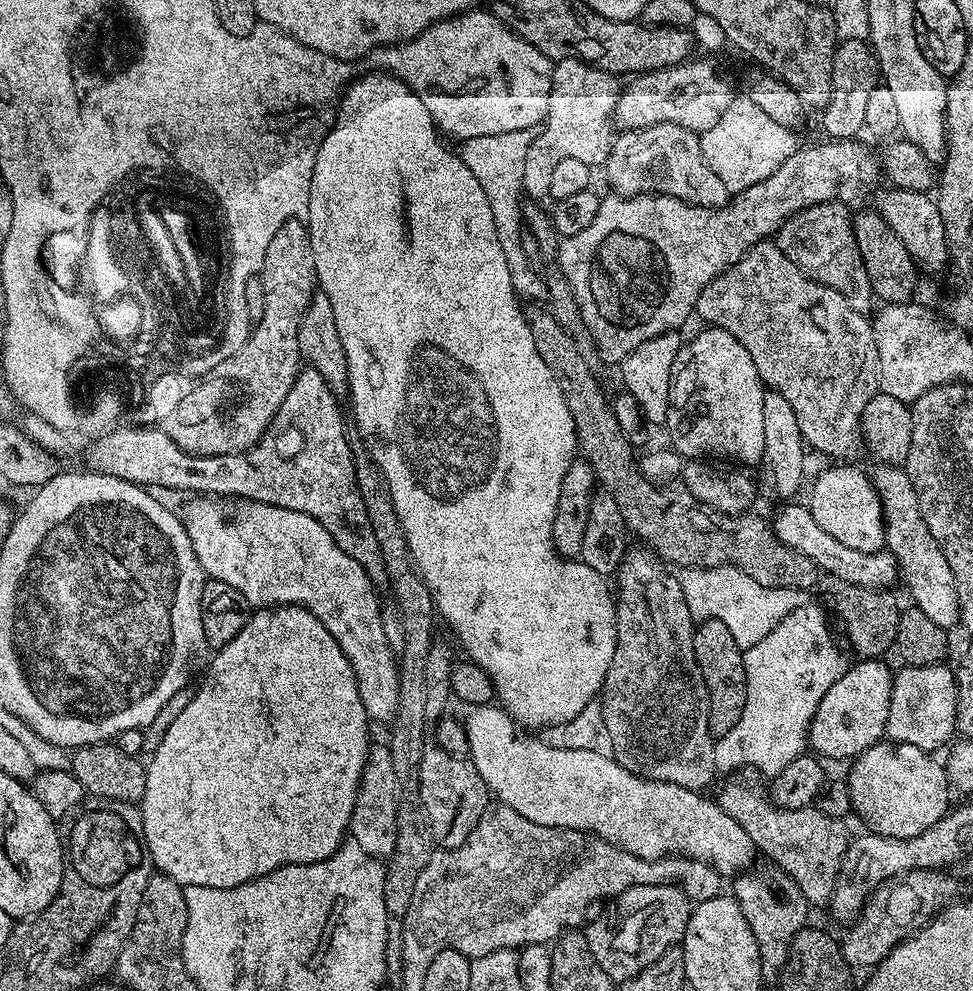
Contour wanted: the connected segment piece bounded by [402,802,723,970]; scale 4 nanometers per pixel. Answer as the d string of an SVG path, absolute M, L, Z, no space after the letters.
M499 802L493 803L484 811L482 818L478 818L478 826L474 826L470 838L466 838L462 846L433 851L426 862L426 870L418 874L406 921L403 963L413 964L417 970L423 969L432 961L433 951L441 948L453 948L466 957L475 958L497 952L499 948L519 950L525 944L548 944L565 930L579 929L589 919L595 900L607 901L636 884L678 882L693 905L721 895L723 877L706 862L689 856L663 856L653 860L638 858L597 836L591 837L590 843L612 855L608 860L608 872L604 868L592 868L585 876L568 876L572 859L576 856L572 840L574 833L568 828L538 826L538 822L522 818L518 810Z

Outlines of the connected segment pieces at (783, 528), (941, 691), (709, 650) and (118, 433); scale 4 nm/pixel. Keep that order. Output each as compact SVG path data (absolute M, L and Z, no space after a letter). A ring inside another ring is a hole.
M788 502L785 508L780 508L776 512L776 517L771 517L772 532L786 546L790 546L792 550L798 550L800 554L806 554L806 558L810 558L810 562L814 562L817 569L821 573L833 576L834 578L842 578L846 582L854 582L858 586L866 586L867 588L878 588L888 590L893 587L892 583L900 580L900 568L896 564L896 559L892 553L887 550L881 550L874 553L854 550L853 547L846 546L845 543L838 542L833 535L826 534L818 523L814 522L814 515L807 503L792 504L796 502Z
M945 663L922 667L903 665L893 675L890 711L885 735L898 744L918 746L924 751L943 749L956 732L957 686L955 671ZM952 736L952 737L951 737Z
M701 620L695 625L692 641L694 642L694 658L698 662L698 670L702 674L702 682L706 682L708 691L708 725L713 738L725 736L738 718L742 718L742 706L746 706L746 670L744 654L734 642L734 634L722 626L717 620Z
M121 429L106 431L101 440L96 440L92 444L91 467L104 472L107 476L117 476L128 480L131 484L151 486L153 489L178 487L180 459L185 459L186 454L165 432L151 431L145 431L142 436Z

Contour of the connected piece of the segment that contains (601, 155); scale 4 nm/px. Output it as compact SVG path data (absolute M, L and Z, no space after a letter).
M557 60L552 70L552 93L548 115L526 150L526 166L522 170L522 192L528 198L548 196L554 166L565 158L582 158L593 166L607 160L614 139L616 103L622 84L611 72L593 68L580 60Z

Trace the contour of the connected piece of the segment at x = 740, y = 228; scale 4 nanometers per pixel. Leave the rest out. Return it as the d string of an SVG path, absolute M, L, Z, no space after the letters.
M856 138L850 140L829 139L824 142L828 144L812 144L809 148L797 147L796 152L790 154L790 158L786 158L786 162L782 162L782 166L778 166L778 170L774 170L774 174L770 174L770 178L762 178L762 182L754 182L754 186L750 186L745 192L735 193L721 208L702 208L699 204L687 204L685 200L679 200L673 196L655 194L646 196L605 195L598 206L598 214L594 217L594 222L590 222L590 226L586 226L586 230L582 230L578 234L563 237L554 252L554 258L560 263L559 275L568 281L569 288L576 300L579 323L583 327L588 327L588 332L592 335L593 342L596 343L597 354L606 363L616 366L623 362L631 352L636 352L638 346L642 346L642 342L646 342L650 338L658 338L658 334L677 331L681 327L679 324L686 323L688 315L691 317L695 313L696 303L702 290L706 290L706 286L710 286L713 278L725 272L730 266L737 264L760 241L775 237L775 232L779 228L781 231L796 213L815 204L831 204L839 200L849 202L848 200L854 199L855 196L862 195L876 179L881 179L882 164L877 153L875 156L866 145L859 144L858 141L859 139Z

